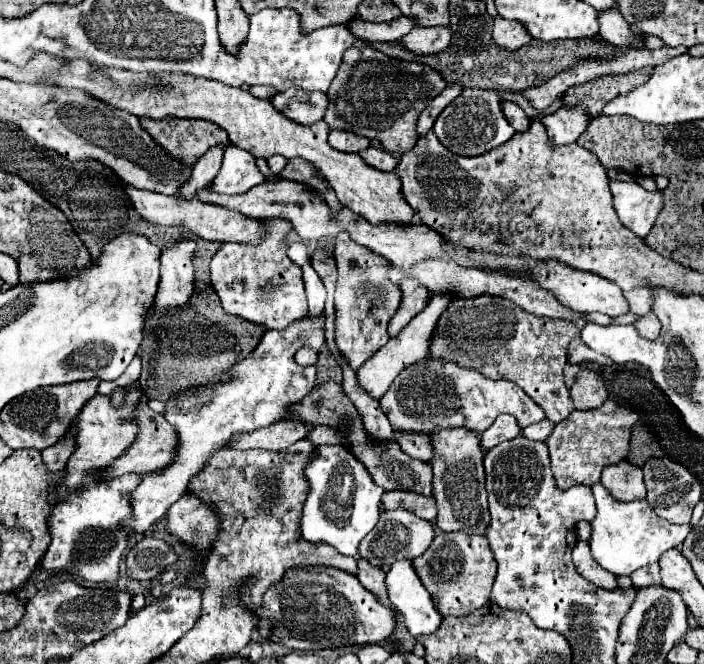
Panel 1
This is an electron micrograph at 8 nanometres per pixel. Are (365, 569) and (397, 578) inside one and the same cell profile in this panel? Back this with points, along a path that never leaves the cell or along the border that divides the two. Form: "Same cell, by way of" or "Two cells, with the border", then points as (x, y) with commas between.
Two cells, with the border (386, 574), (386, 585), (389, 600), (395, 605), (395, 608), (397, 608), (397, 610), (399, 611), (400, 618)

